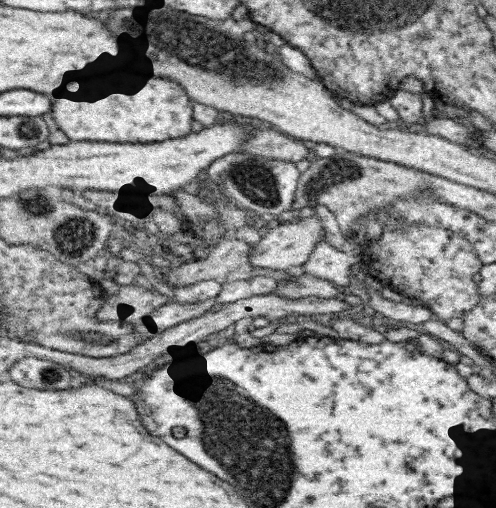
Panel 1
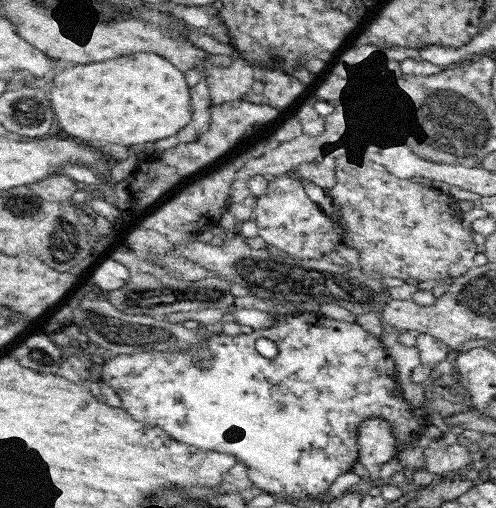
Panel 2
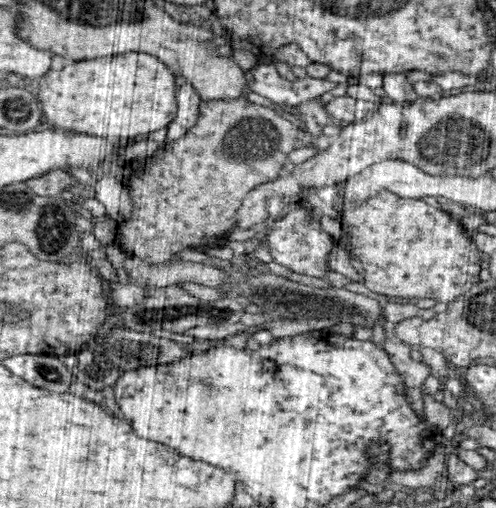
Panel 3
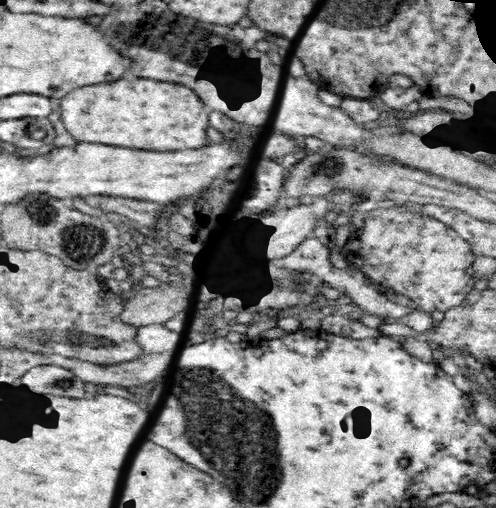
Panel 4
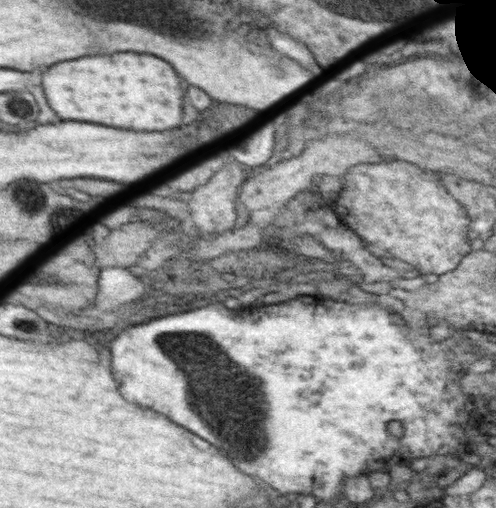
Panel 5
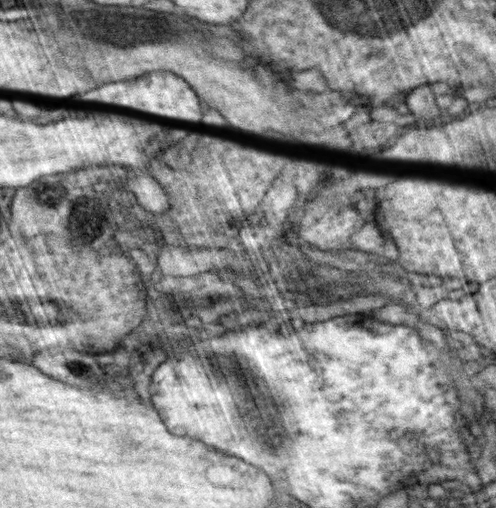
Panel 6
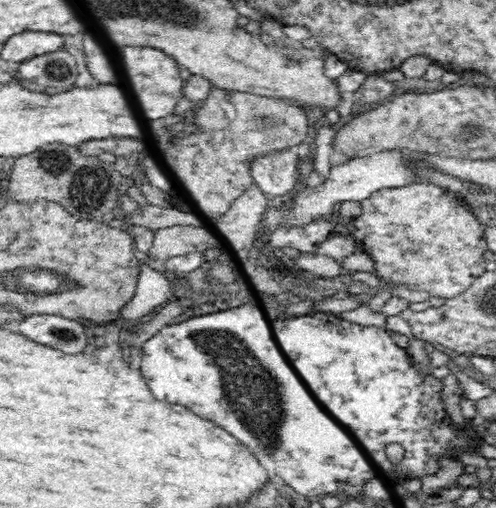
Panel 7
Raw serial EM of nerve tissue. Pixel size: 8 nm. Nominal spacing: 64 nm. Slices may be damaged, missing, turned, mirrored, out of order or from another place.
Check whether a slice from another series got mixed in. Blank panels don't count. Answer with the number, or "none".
none

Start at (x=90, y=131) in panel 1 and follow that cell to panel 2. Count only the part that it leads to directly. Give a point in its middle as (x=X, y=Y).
(x=133, y=100)

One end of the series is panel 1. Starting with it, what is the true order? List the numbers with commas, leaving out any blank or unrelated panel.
1, 4, 5, 7, 6, 3, 2

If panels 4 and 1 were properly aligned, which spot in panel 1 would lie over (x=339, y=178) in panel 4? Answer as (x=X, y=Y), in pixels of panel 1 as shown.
(x=351, y=183)

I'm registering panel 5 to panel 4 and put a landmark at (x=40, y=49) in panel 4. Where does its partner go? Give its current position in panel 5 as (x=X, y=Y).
(x=21, y=22)

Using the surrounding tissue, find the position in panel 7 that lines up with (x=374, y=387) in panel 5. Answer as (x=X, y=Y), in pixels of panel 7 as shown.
(x=378, y=408)

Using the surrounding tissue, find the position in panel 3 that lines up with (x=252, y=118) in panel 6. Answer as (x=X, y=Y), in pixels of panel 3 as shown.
(x=229, y=92)

